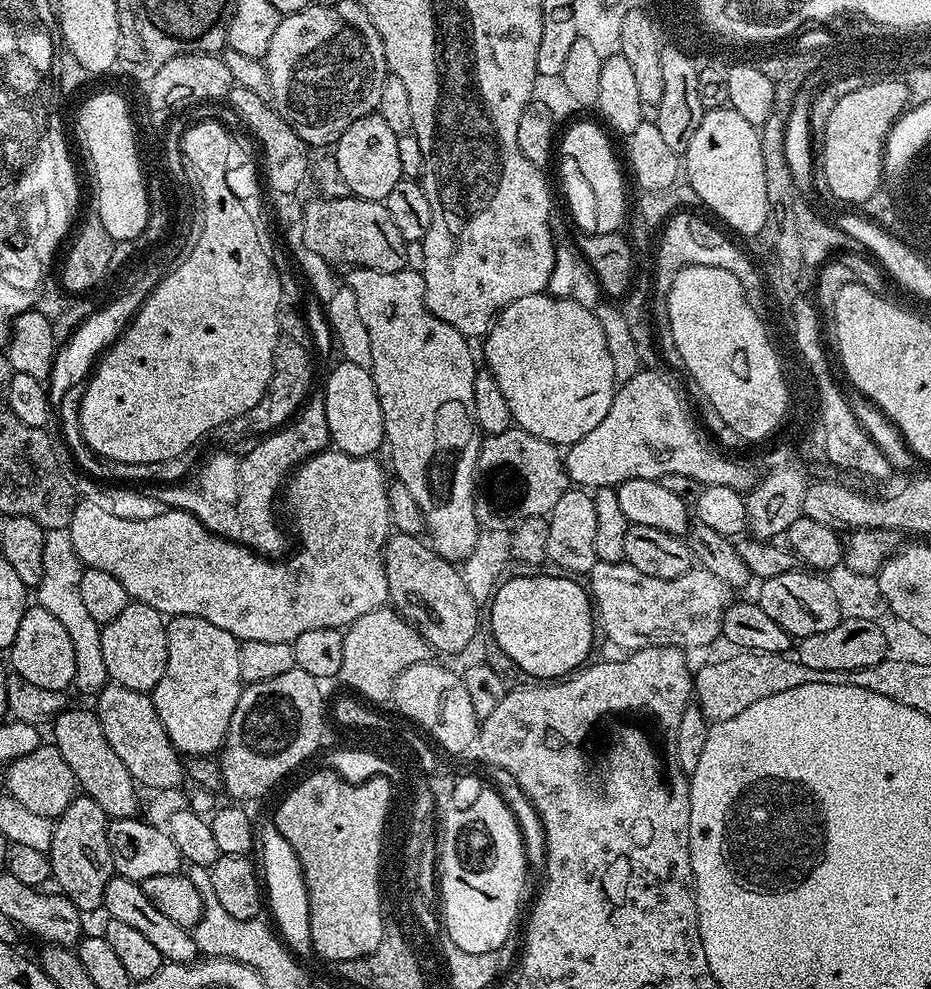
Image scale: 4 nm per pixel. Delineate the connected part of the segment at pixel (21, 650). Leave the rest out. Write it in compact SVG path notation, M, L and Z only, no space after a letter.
M39 606L25 607L22 620L18 622L18 634L10 649L12 655L11 671L26 678L34 686L43 686L45 690L64 692L73 687L75 676L75 650L66 627L50 614L49 610Z

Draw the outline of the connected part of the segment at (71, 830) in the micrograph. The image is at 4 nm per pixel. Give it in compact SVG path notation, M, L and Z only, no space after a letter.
M83 794L72 797L62 815L54 820L52 837L48 847L48 860L52 863L52 880L57 884L59 895L65 896L81 913L88 914L104 903L106 882L114 875L110 850L110 817Z

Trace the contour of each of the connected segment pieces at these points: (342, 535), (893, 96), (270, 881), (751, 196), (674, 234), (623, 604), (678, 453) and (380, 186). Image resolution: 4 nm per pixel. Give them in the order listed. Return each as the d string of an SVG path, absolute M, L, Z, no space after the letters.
M325 450L316 456L311 456L292 473L286 484L286 496L288 492L288 508L292 511L293 518L296 519L296 536L300 539L300 549L296 553L293 551L287 558L257 556L249 548L243 548L232 540L223 540L221 536L211 532L205 524L200 523L196 517L191 516L188 512L175 510L165 510L162 514L158 514L158 518L146 518L146 522L130 522L130 518L114 518L114 514L109 514L107 510L102 510L87 502L80 502L76 505L72 521L68 523L67 529L81 563L89 568L106 570L106 574L114 574L114 578L118 578L118 582L122 582L122 586L126 586L126 594L135 603L154 606L154 610L158 610L165 618L193 616L194 618L202 618L206 622L214 622L214 626L226 630L239 641L291 642L298 638L298 634L306 634L306 630L314 630L315 628L347 629L349 624L362 618L362 614L370 614L370 610L385 607L389 603L386 566L384 565L384 544L393 531L390 502L388 501L390 476L386 468L386 473L384 473L384 468L378 461L379 459L371 456L348 456L344 452Z
M898 78L879 80L866 84L858 90L850 90L850 94L838 98L834 110L830 110L830 118L826 122L826 150L822 157L824 163L824 180L836 200L845 200L848 204L862 206L879 188L884 170L884 147L892 127L900 115L909 107L910 98L903 81Z
M268 822L258 832L258 852L260 848L260 866L262 869L262 884L264 887L266 906L274 920L277 930L285 947L298 958L311 957L312 939L309 924L309 892L306 890L305 875L302 874L301 862L294 853L290 842L282 837L275 823Z
M725 106L707 109L698 130L694 130L694 138L690 138L690 146L682 153L682 160L686 165L687 183L698 194L701 205L705 209L708 207L717 216L717 221L725 220L733 228L733 233L741 236L748 230L761 229L770 224L760 133L757 125L746 122L746 118L742 118L735 108Z
M685 210L683 212L676 213L667 224L664 225L662 231L659 233L658 242L660 240L660 249L656 252L656 280L654 279L654 291L657 292L660 297L656 299L656 311L659 312L658 330L662 330L664 334L663 345L667 347L668 358L667 363L674 364L674 366L680 364L680 355L678 350L674 346L674 338L670 334L670 318L668 317L668 306L665 300L667 297L672 280L680 273L681 268L685 268L690 263L692 265L702 264L715 264L720 265L722 268L727 268L734 273L737 273L740 280L747 287L747 292L751 293L754 298L754 302L761 302L760 284L757 283L756 274L752 271L752 267L749 267L748 261L744 260L744 256L741 256L740 252L736 251L733 247L736 242L731 235L723 236L718 229L715 228L715 223L707 224L702 217L696 216L700 214L693 214L691 211Z
M597 560L587 573L586 584L599 627L601 624L605 634L623 650L663 644L685 649L704 648L721 639L730 589L717 575L701 566L693 566L678 578L650 578L650 574L634 570L634 566L624 560Z
M641 370L634 374L634 378L623 381L617 387L610 410L606 410L606 418L602 418L602 422L598 422L598 426L594 426L594 430L590 430L586 438L567 449L564 469L568 472L569 481L585 490L595 490L615 488L630 478L659 480L666 474L686 474L686 478L694 478L694 482L701 486L730 486L730 490L738 490L745 494L751 492L758 483L755 470L748 464L727 460L723 456L725 453L714 443L713 437L698 423L697 417L692 417L688 413L679 390L666 377L659 374L656 370Z
M378 114L363 116L358 122L346 126L342 138L336 140L335 156L351 195L367 200L383 202L386 194L390 194L404 176L402 161L398 159L398 133L390 130Z

